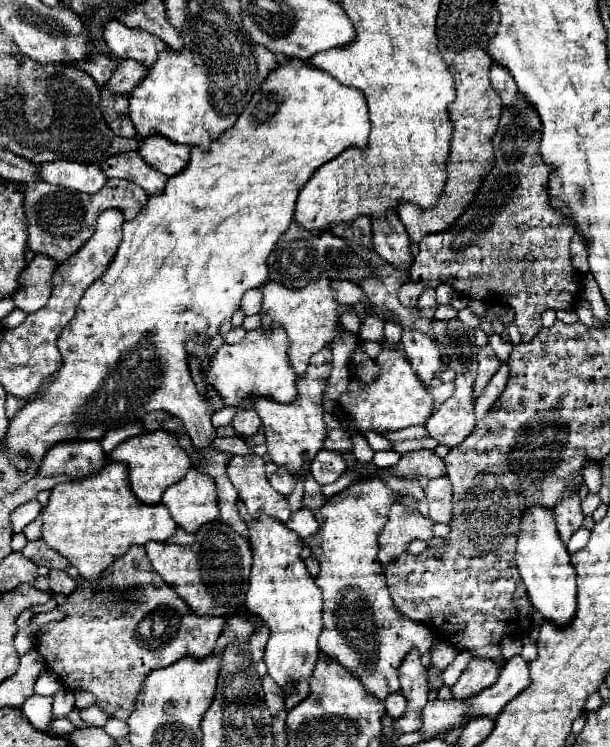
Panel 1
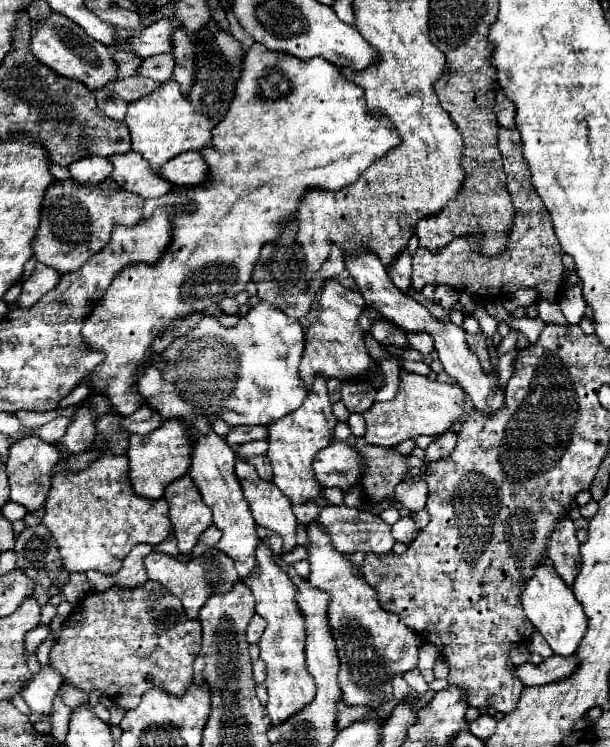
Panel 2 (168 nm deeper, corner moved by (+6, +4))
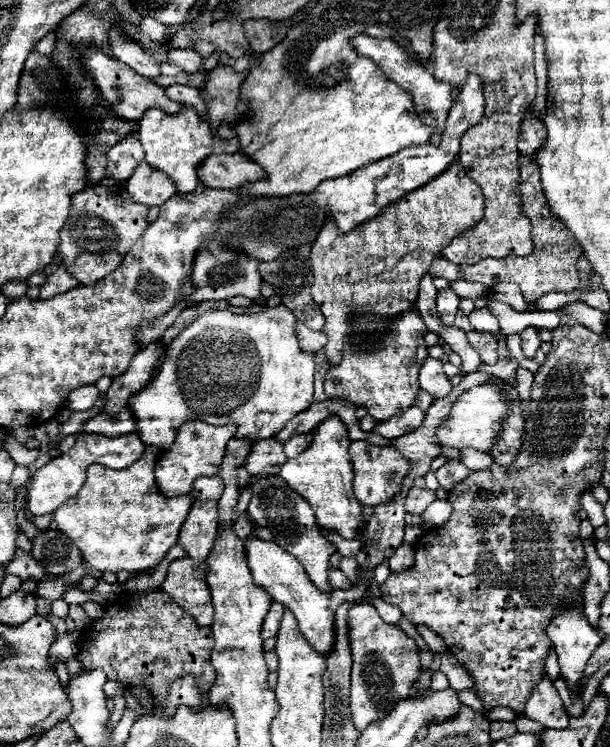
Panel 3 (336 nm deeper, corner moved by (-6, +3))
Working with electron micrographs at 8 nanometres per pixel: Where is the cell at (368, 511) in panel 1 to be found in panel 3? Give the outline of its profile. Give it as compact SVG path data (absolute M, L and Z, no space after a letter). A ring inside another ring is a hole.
M360 603L356 607L350 609L348 613L348 623L350 623L350 647L352 647L352 691L350 691L350 713L352 713L352 721L354 727L364 731L364 727L368 727L368 723L376 721L376 719L384 719L384 715L388 715L388 711L392 711L394 703L400 699L406 699L410 695L410 687L416 683L418 675L420 675L420 655L418 655L418 647L414 643L414 639L406 637L406 633L398 627L398 625L390 625L386 623L376 607L368 605L368 603Z

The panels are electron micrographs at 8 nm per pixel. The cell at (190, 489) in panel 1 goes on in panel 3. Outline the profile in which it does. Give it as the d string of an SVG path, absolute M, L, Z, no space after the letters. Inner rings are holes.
M218 475L200 477L194 483L194 505L180 529L178 543L196 561L202 563L218 533L218 501L224 491L224 483Z

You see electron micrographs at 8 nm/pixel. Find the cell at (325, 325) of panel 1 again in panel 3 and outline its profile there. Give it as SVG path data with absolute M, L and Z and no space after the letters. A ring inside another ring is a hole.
M414 309L412 313L402 313L392 321L392 327L384 333L384 339L374 345L362 345L362 339L356 337L348 343L344 351L344 359L338 367L330 369L330 379L326 379L324 389L330 399L350 401L356 407L368 409L368 415L374 417L376 423L384 423L392 417L400 417L408 407L416 405L416 395L420 391L418 373L420 363L428 359L428 345L424 335L428 327L422 315Z

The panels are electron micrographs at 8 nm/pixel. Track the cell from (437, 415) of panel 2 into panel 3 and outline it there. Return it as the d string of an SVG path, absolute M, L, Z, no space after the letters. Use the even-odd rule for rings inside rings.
M478 385L462 393L462 399L456 401L452 407L452 415L438 427L436 435L440 443L446 447L456 447L456 449L466 449L472 447L480 453L490 453L494 447L494 439L498 439L498 433L502 431L502 421L508 415L508 397L498 391L492 385Z

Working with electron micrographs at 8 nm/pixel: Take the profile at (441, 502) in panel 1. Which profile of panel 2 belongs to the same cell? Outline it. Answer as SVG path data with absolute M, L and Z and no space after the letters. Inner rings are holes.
M424 480L418 482L400 482L394 490L394 496L398 502L402 502L408 510L418 512L426 508L426 498L428 498L428 486Z

